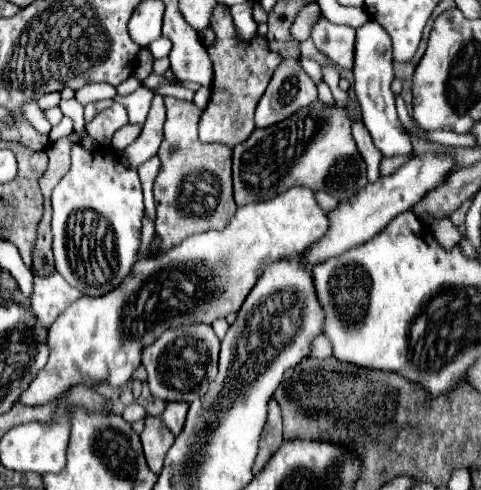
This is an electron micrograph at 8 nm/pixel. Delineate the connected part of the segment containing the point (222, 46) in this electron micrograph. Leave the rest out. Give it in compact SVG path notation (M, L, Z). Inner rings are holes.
M222 4L214 8L210 26L216 32L216 44L208 48L208 54L214 62L214 82L210 102L198 122L198 134L204 144L226 144L234 148L236 144L242 144L242 140L248 140L254 132L254 108L262 98L272 72L282 62L282 56L268 48L266 36L256 34L250 40L240 40L232 16Z

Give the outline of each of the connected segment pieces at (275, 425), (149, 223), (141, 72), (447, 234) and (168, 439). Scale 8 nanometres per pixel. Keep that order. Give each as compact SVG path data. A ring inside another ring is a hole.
M270 400L268 406L268 422L264 426L264 432L260 436L260 450L254 462L254 472L260 472L264 468L264 464L272 458L274 448L278 450L282 444L282 418L280 418L280 408L276 400Z
M144 214L142 220L144 220L144 222L142 222L142 246L140 246L140 256L146 258L148 244L150 244L150 240L152 240L152 236L154 236L154 220L150 220L146 214Z
M142 48L142 50L138 52L138 60L136 60L136 68L134 68L134 76L136 76L138 80L144 80L144 78L152 72L152 62L154 62L154 58L152 58L150 50L148 50L148 48Z
M450 218L438 220L438 222L432 226L432 234L434 234L436 242L438 242L440 246L448 248L448 250L454 248L456 244L460 244L460 240L462 240L462 236L458 234L458 230L456 230L456 226L450 222Z
M146 418L144 432L140 434L142 446L144 446L144 456L148 462L148 468L158 474L164 464L164 456L170 450L170 444L174 444L172 432L162 424L160 418Z

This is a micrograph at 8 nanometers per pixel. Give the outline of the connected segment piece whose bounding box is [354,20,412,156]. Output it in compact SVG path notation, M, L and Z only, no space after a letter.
M374 20L364 24L356 30L356 60L354 60L354 92L362 108L362 122L374 138L376 148L384 156L410 156L412 142L406 130L402 128L396 106L394 106L394 92L390 88L394 80L392 70L392 42L388 32L380 28Z

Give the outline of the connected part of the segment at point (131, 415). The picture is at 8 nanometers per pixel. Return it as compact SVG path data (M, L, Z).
M132 402L132 404L128 404L126 408L124 408L124 412L122 412L122 418L126 420L126 422L136 422L136 420L142 420L144 418L144 414L146 414L146 410L138 404L138 402Z

